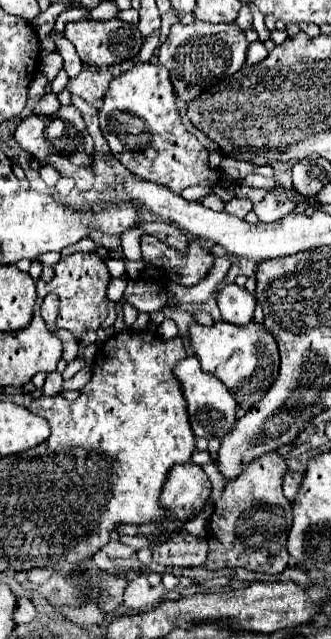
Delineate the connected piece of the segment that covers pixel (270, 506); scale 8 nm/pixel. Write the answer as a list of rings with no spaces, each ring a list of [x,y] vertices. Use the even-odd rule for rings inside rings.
[[[267,452],[253,462],[249,462],[243,472],[231,480],[223,494],[215,502],[215,512],[207,524],[207,542],[209,542],[209,556],[203,564],[207,570],[221,570],[221,568],[247,568],[261,574],[281,574],[289,562],[287,552],[287,534],[291,528],[291,502],[283,496],[281,478],[287,472],[285,460],[277,452]]]

